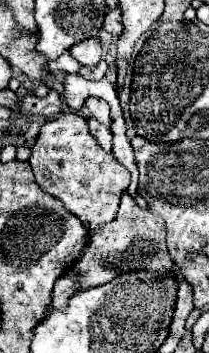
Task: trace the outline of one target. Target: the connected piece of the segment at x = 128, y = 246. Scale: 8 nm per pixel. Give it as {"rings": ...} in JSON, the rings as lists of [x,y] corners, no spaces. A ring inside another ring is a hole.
{"rings":[[[124,193],[116,219],[98,227],[92,233],[92,237],[86,245],[86,251],[82,251],[82,257],[74,265],[74,271],[80,275],[80,289],[108,283],[128,271],[146,269],[146,271],[170,273],[174,263],[164,245],[164,237],[166,237],[166,231],[164,231],[162,219],[158,215],[154,215],[152,211],[140,209],[138,203],[134,201],[134,197]]]}

